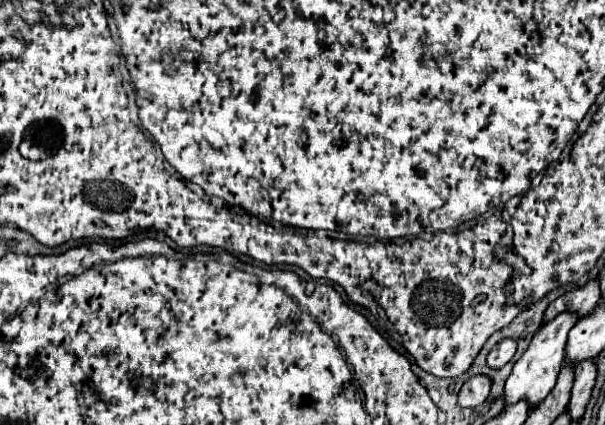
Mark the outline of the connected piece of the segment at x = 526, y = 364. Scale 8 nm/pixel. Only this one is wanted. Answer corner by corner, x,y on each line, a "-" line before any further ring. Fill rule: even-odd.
564,311
558,317
554,317
552,321
544,323
532,337
528,349
524,351
524,355
514,363
512,373
506,381
506,403
514,405
516,401
520,401
522,397
528,399
528,405
534,407
538,405
556,385
556,377
560,373
560,367
564,363
566,357
566,341
568,341
568,331
572,329
572,325
576,325
578,321
578,313
572,311

